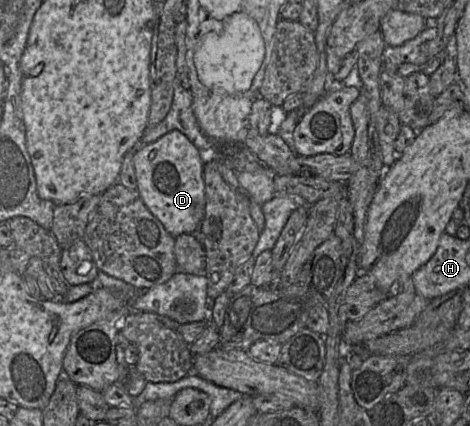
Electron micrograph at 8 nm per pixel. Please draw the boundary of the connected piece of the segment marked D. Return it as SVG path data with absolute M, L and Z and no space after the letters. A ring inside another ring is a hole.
M173 129L152 143L137 146L133 163L137 190L150 212L173 237L193 233L205 212L204 162L199 149L185 134Z

